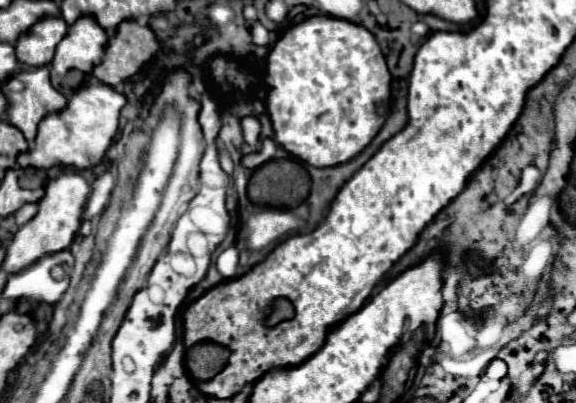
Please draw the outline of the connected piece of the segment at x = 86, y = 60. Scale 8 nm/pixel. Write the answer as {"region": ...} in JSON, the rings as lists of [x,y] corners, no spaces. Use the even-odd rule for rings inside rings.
{"region":[[[79,17],[69,25],[67,35],[57,45],[55,57],[49,65],[53,86],[60,87],[59,78],[69,69],[89,73],[97,63],[101,63],[105,43],[107,33],[93,17]]]}

